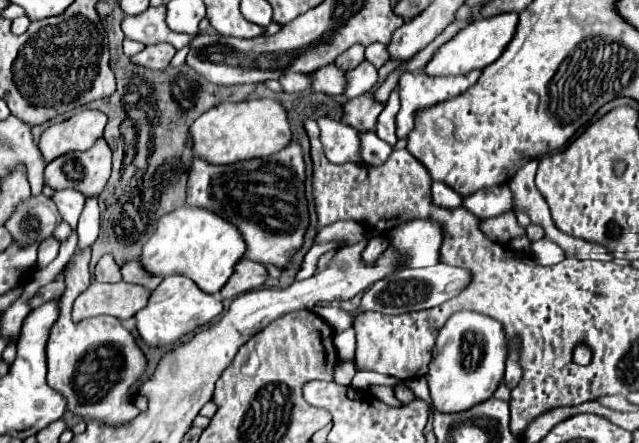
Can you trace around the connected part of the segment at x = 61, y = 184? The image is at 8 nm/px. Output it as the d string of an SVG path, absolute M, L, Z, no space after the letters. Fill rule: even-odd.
M99 139L85 153L67 153L47 165L45 181L51 189L77 189L87 197L99 197L111 175L111 149Z

